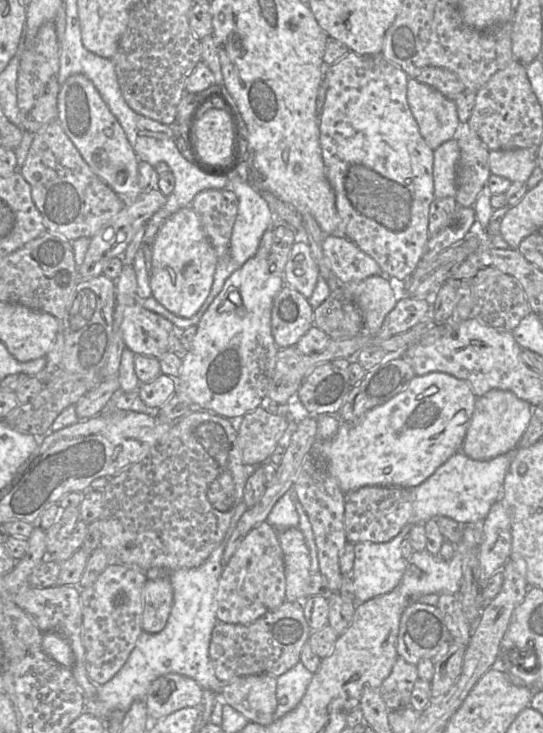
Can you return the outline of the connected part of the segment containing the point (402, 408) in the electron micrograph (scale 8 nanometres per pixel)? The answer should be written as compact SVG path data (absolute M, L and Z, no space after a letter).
M443 372L415 376L404 391L369 410L360 420L340 421L335 436L327 441L317 441L315 451L326 462L344 493L365 486L413 488L427 480L453 454L461 451L476 400L470 384L465 380Z

